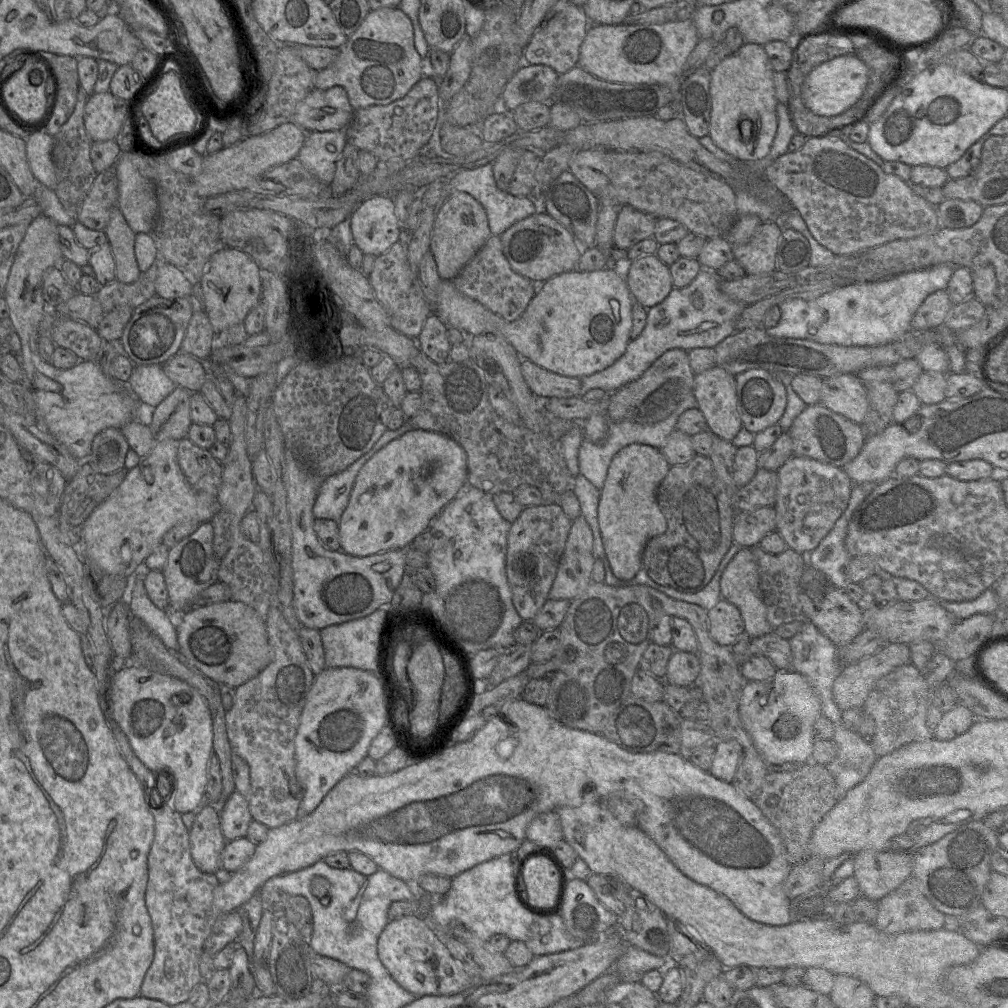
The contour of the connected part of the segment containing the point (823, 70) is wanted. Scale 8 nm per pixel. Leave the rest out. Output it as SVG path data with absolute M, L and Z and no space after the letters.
M842 55L813 69L802 83L805 106L820 116L837 116L853 107L863 96L869 82L868 66L855 55Z

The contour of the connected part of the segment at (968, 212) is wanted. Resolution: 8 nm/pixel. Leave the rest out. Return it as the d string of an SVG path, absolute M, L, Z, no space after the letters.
M945 199L937 206L940 228L971 227L981 218L983 210L982 205L972 200Z

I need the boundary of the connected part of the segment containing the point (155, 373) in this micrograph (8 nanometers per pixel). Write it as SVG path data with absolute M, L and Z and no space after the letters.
M159 364L136 365L128 384L136 398L150 408L159 405L177 387Z

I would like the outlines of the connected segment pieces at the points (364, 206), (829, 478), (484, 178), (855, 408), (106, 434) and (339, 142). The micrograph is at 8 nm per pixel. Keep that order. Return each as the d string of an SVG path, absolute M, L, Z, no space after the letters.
M376 195L364 200L350 216L351 231L354 244L363 252L375 257L385 253L393 244L399 241L403 228L395 213L395 203L392 196Z
M792 456L777 474L777 499L773 506L776 511L776 531L784 539L787 548L806 556L818 547L847 509L854 483L842 468L801 456Z
M492 163L473 169L460 169L449 177L451 192L466 192L474 197L484 208L491 235L500 236L515 223L537 212L534 203L528 197L517 197L508 191L500 190L495 183Z
M857 374L823 379L820 403L832 412L862 425L868 412L868 395Z
M107 428L94 437L91 453L84 461L95 471L110 474L124 467L128 451L129 444L121 430Z
M345 129L306 132L297 158L323 184L330 185L336 171L336 163L347 142Z

